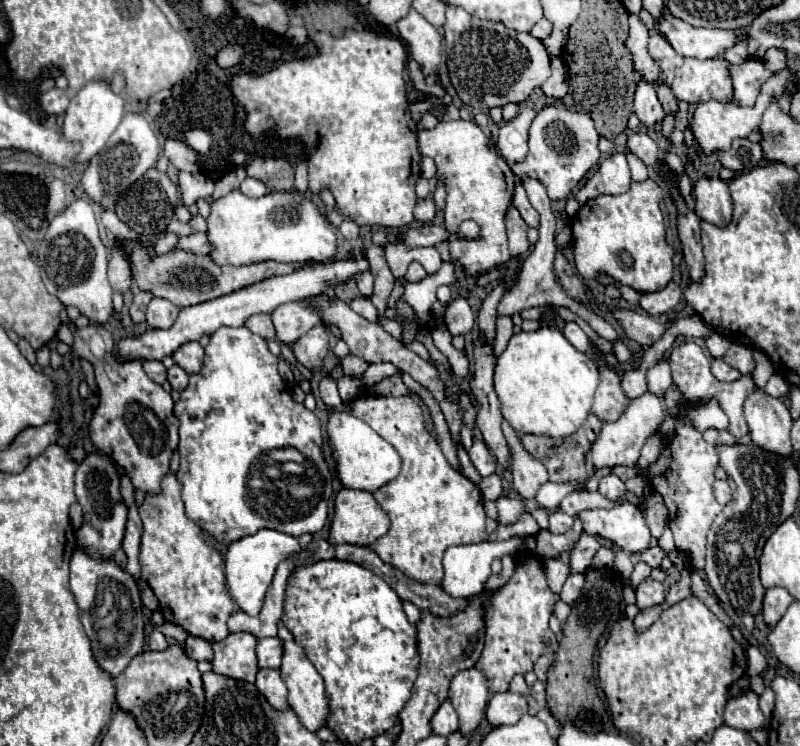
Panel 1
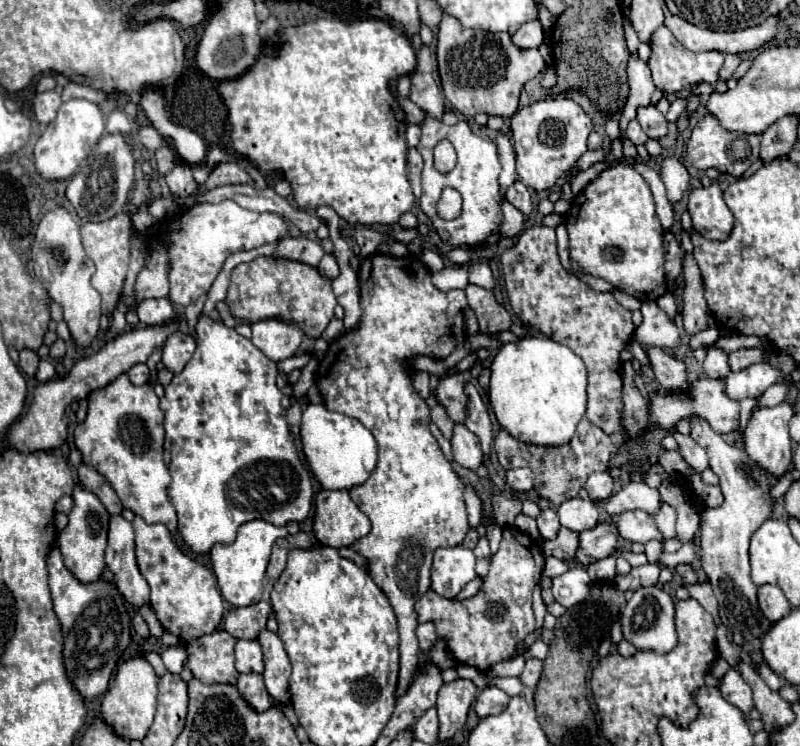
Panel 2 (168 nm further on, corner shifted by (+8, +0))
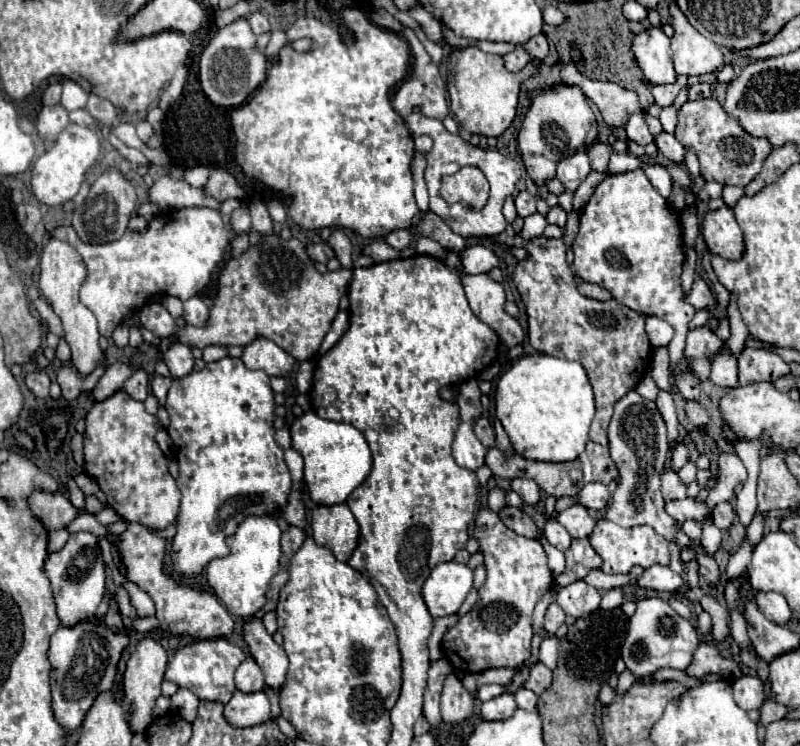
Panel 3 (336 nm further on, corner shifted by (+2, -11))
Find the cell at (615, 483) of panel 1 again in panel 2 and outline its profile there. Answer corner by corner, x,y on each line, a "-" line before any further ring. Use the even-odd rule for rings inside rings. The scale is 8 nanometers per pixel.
593,472
587,478
585,490
589,492
591,500
605,500
613,492
613,478
609,476
609,472

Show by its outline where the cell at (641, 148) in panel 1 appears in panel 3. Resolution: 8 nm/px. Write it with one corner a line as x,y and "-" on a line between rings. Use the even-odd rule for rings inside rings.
639,111
639,113
635,113
635,115
629,117
625,131
627,131
627,139
629,139
629,141
635,141
635,143
639,143
639,145
643,145
643,147
649,145
649,143
653,143
653,135
651,135
649,129
647,129
643,111

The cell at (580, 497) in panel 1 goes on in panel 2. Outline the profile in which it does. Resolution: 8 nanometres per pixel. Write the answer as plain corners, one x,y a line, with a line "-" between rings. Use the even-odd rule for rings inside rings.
629,482
609,500
605,500
605,510
615,516
627,510
645,510
647,514
655,514
663,504
663,498
657,488
647,486
645,482

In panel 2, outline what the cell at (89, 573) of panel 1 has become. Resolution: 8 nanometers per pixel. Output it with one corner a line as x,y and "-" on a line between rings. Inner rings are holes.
53,548
47,558
49,570
49,588
55,616
63,628
63,664
67,678
73,688
83,696
83,700
93,700
105,694
109,686
109,678
123,654
129,646
129,624
131,618
125,610
125,602
115,584
111,582
91,582
81,584
73,574
63,566
59,548

